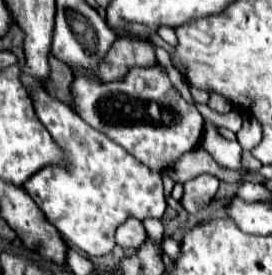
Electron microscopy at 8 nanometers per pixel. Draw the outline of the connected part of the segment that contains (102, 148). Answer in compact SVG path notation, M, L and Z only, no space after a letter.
M21 71L21 83L33 101L39 121L45 125L45 129L51 133L51 137L59 143L59 147L63 147L67 151L67 159L69 159L69 167L49 165L49 167L37 171L23 183L23 189L31 195L31 199L37 203L37 207L43 211L45 219L63 235L65 241L73 243L77 249L81 249L89 257L103 257L115 247L115 229L127 217L135 217L139 221L147 219L147 217L155 217L155 219L163 217L167 203L165 203L165 195L163 195L161 173L151 173L151 169L147 169L145 165L139 165L139 161L135 161L135 157L131 157L125 149L121 149L107 135L89 127L81 117L75 117L75 113L71 113L69 105L65 105L59 99L53 99L33 77L25 75L23 71Z

